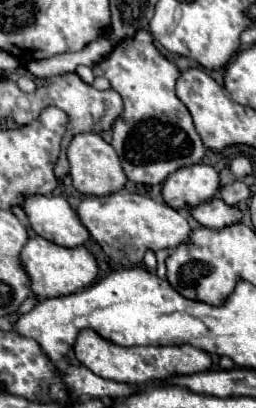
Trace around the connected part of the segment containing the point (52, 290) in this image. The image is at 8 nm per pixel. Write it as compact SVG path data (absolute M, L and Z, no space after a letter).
M41 236L31 238L23 250L21 250L21 262L31 278L31 290L37 294L37 298L55 298L55 296L67 296L73 292L79 292L93 284L97 278L97 262L93 254L85 246L75 248L63 248L55 242L49 242Z

